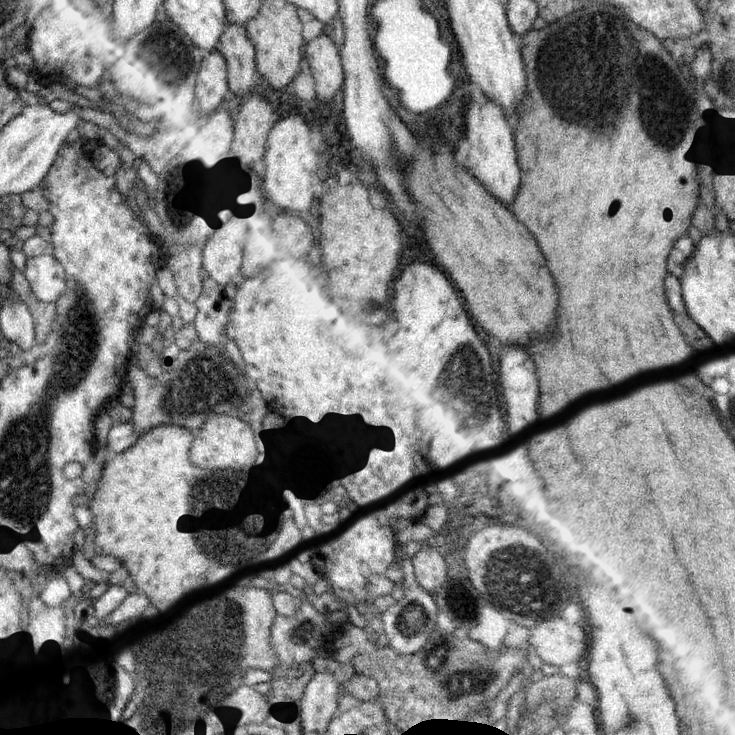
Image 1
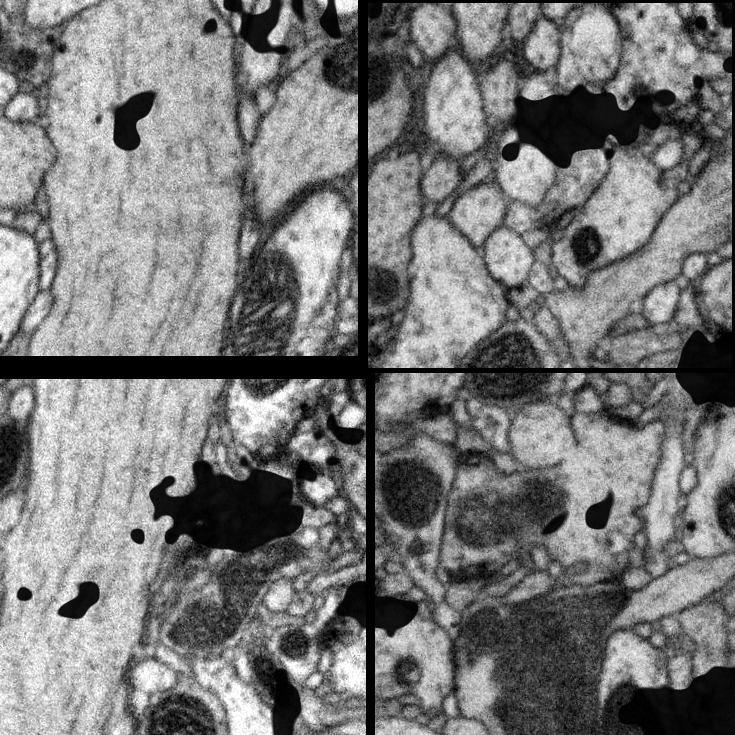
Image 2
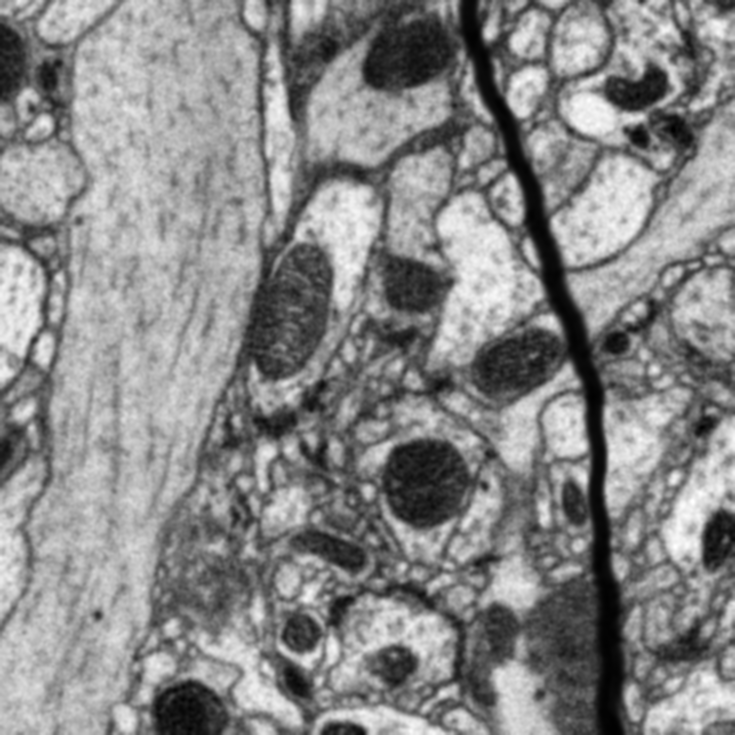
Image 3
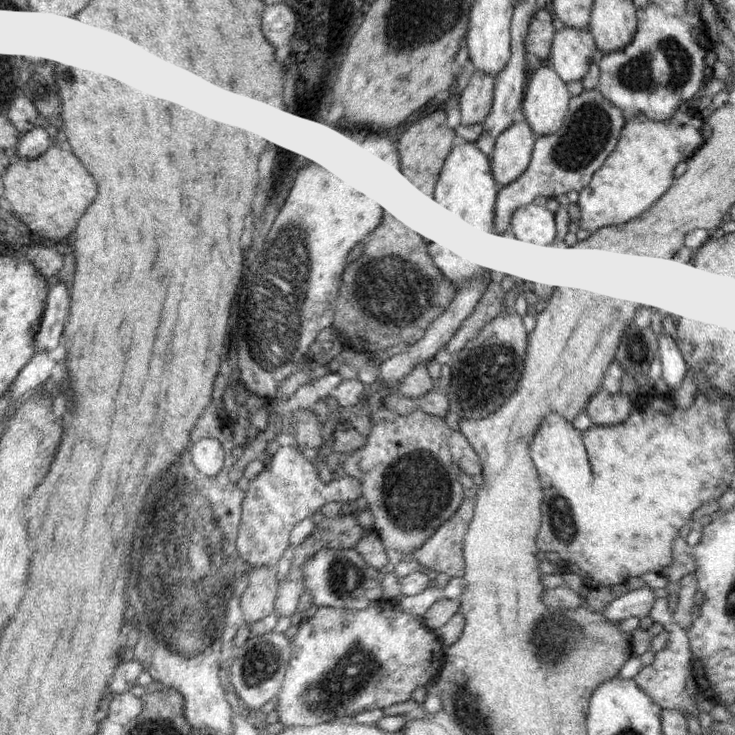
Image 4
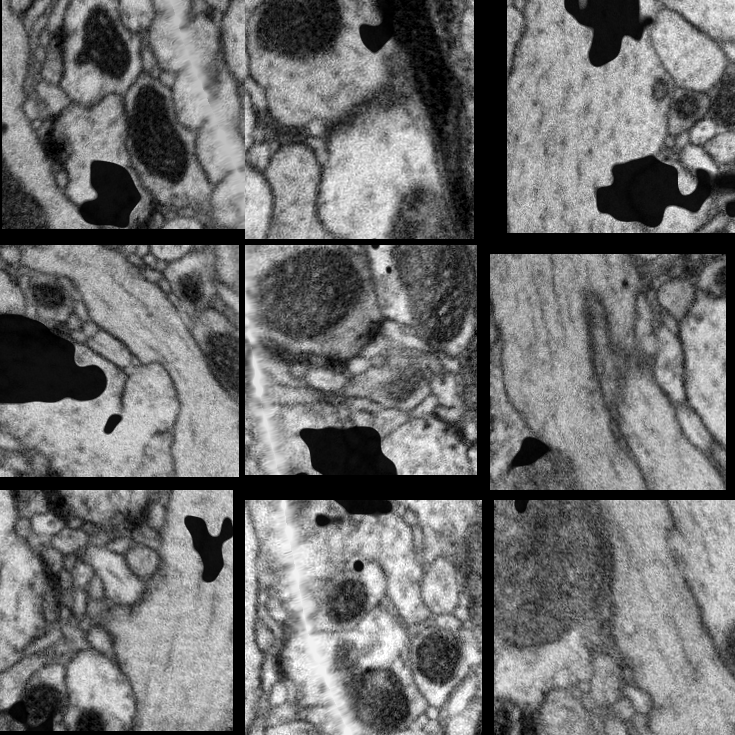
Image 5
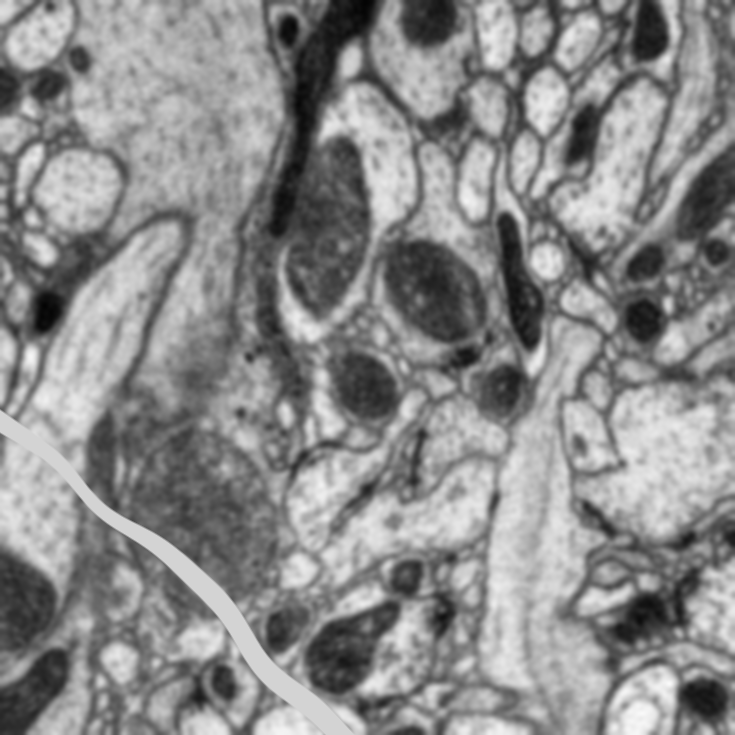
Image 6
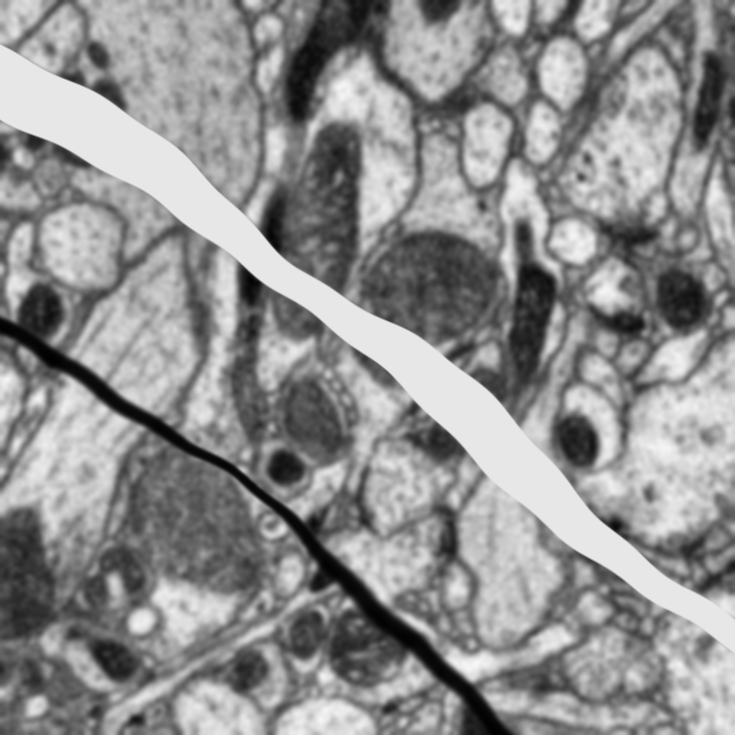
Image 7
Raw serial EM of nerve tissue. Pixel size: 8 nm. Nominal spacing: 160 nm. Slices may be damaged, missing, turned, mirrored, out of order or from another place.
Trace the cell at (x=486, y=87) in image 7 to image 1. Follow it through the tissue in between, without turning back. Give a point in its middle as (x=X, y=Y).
(x=290, y=232)

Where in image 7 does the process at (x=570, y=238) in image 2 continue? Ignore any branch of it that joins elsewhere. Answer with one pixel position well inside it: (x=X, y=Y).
(x=619, y=169)

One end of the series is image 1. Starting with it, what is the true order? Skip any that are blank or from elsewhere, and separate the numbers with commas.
1, 2, 3, 4, 5, 6, 7

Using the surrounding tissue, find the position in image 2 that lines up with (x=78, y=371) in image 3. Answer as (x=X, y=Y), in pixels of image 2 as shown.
(x=72, y=383)

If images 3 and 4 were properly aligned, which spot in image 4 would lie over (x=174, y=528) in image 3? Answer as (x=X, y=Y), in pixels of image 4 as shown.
(x=151, y=539)

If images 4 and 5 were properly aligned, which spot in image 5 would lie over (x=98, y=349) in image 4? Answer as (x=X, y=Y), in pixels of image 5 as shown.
(x=615, y=361)

